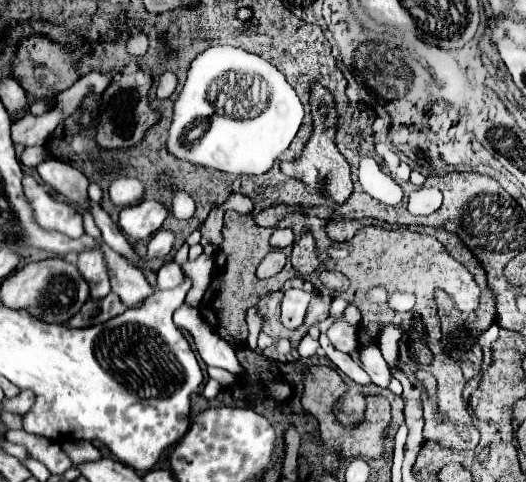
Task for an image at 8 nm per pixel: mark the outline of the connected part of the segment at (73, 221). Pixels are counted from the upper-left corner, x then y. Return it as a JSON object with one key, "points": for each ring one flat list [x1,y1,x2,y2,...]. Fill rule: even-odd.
{"points":[[23,175,23,187,25,187,25,197,29,205,33,207,35,221,39,227,65,233,69,237,81,237,83,219,81,219,81,213,73,205,53,199,43,189,43,185,37,183,35,177,31,175]]}

